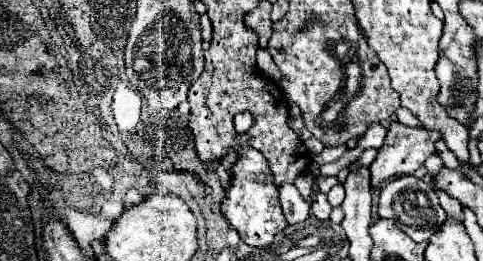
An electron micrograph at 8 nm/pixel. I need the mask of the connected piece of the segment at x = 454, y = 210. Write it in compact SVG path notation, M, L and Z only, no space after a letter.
M434 188L434 190L436 190L436 194L439 198L439 203L445 210L447 216L449 218L456 218L456 220L460 220L461 222L463 222L464 215L459 201L441 191L440 188Z

